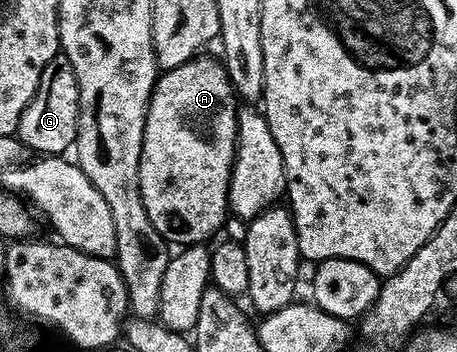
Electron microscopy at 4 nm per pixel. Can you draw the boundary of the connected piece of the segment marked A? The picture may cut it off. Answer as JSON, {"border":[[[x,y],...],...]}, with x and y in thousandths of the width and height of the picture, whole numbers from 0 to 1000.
{"border":[[[431,162],[407,173],[387,190],[365,193],[344,222],[333,273],[319,310],[319,355],[315,358],[315,386],[311,389],[311,446],[306,449],[306,557],[311,582],[319,594],[319,616],[328,616],[328,639],[357,673],[372,696],[446,696],[455,676],[479,651],[490,634],[490,619],[501,619],[503,591],[499,582],[499,528],[508,500],[508,460],[516,455],[516,332],[521,324],[521,273],[503,219],[495,207],[488,176],[479,165],[446,168]]]}

